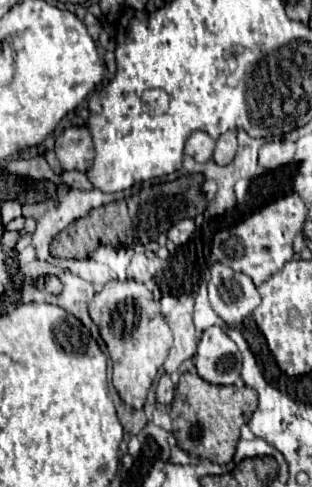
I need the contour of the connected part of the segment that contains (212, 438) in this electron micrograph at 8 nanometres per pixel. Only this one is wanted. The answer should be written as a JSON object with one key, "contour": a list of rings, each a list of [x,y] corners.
{"contour":[[[184,372],[170,410],[176,444],[192,456],[208,458],[216,464],[228,464],[240,440],[240,426],[250,420],[252,412],[256,410],[256,402],[258,394],[248,386],[216,386],[204,382],[198,374]]]}

